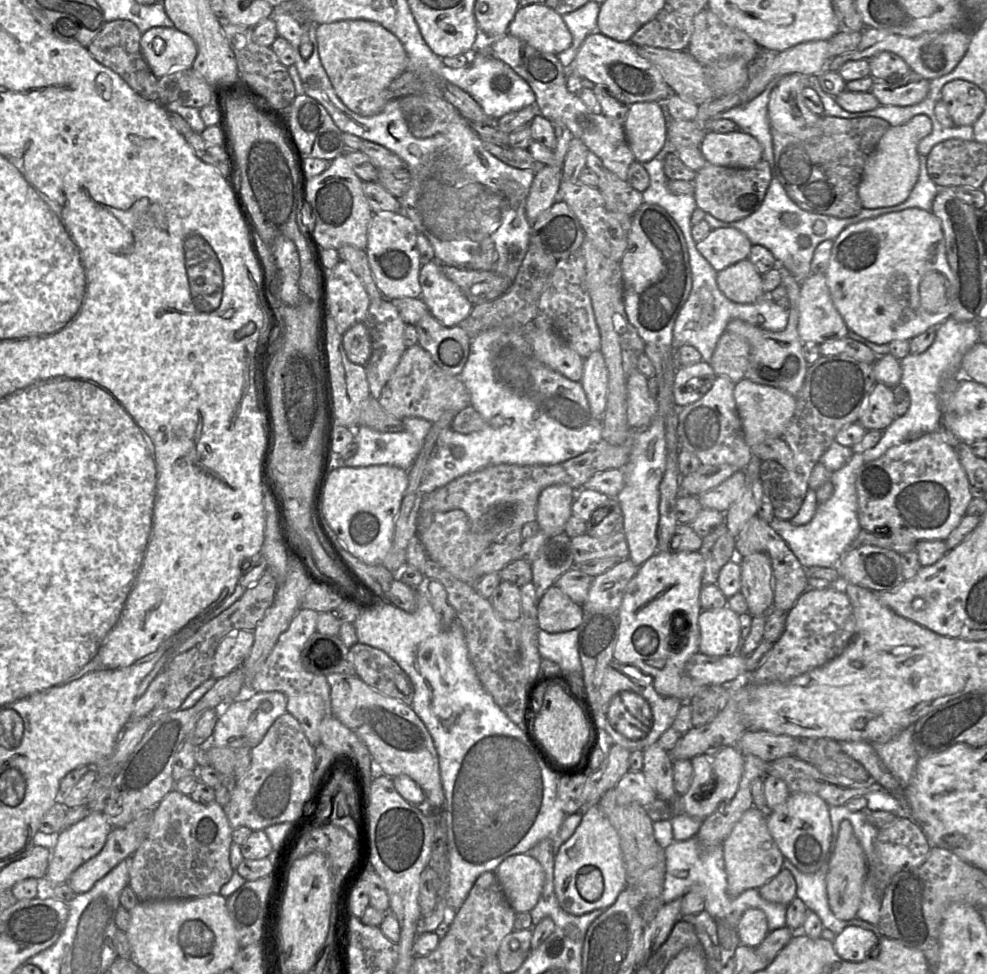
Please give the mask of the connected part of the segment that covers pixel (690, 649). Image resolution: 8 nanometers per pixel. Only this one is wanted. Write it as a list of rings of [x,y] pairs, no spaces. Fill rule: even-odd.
[[[658,550],[653,556],[651,556],[648,560],[646,560],[638,569],[637,573],[635,574],[635,576],[628,582],[624,597],[623,597],[623,601],[621,603],[621,606],[619,608],[619,618],[620,618],[620,623],[619,623],[619,635],[618,635],[618,639],[615,645],[615,649],[614,649],[614,653],[613,653],[613,658],[615,661],[621,663],[621,664],[629,664],[629,665],[633,665],[637,668],[639,668],[643,673],[646,673],[648,675],[650,675],[653,678],[653,684],[654,684],[654,688],[656,690],[656,692],[662,696],[665,697],[675,697],[680,699],[682,702],[689,702],[694,696],[695,694],[701,690],[701,687],[706,687],[706,686],[700,686],[700,684],[697,684],[696,681],[694,681],[694,679],[692,679],[686,672],[686,664],[689,661],[689,659],[696,653],[699,653],[699,644],[700,644],[700,629],[699,629],[699,624],[698,624],[698,619],[700,616],[700,613],[702,612],[702,608],[700,605],[700,592],[701,589],[703,587],[702,585],[702,577],[703,577],[703,572],[704,572],[704,559],[702,557],[702,555],[700,554],[699,551],[662,551],[662,550]]]

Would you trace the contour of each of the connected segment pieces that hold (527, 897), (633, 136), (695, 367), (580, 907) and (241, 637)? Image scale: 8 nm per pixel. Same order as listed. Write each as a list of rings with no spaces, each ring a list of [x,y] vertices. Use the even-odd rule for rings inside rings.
[[[528,853],[510,856],[494,873],[516,913],[530,912],[536,906],[544,887],[545,873],[534,857]]]
[[[660,102],[629,105],[624,130],[635,160],[646,163],[663,148],[667,138],[666,116]]]
[[[705,361],[678,367],[674,380],[674,396],[678,407],[700,399],[711,389],[717,376],[711,365]]]
[[[599,805],[584,808],[581,823],[554,858],[554,889],[559,905],[575,916],[606,910],[626,887],[627,874],[617,831]]]
[[[239,630],[225,636],[215,650],[211,678],[220,679],[239,668],[253,642],[253,630]]]

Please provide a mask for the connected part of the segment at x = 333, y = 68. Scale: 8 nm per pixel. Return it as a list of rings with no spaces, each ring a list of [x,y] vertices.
[[[367,20],[320,24],[316,29],[316,39],[321,64],[339,99],[361,116],[379,113],[391,99],[389,85],[409,65],[401,42],[377,22]]]

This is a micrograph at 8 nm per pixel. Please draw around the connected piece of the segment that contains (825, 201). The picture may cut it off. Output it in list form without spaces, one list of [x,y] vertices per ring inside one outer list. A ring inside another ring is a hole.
[[[823,114],[820,126],[821,135],[806,139],[771,127],[775,175],[801,209],[841,219],[854,217],[863,210],[858,187],[865,163],[891,125],[878,117],[846,119]]]

